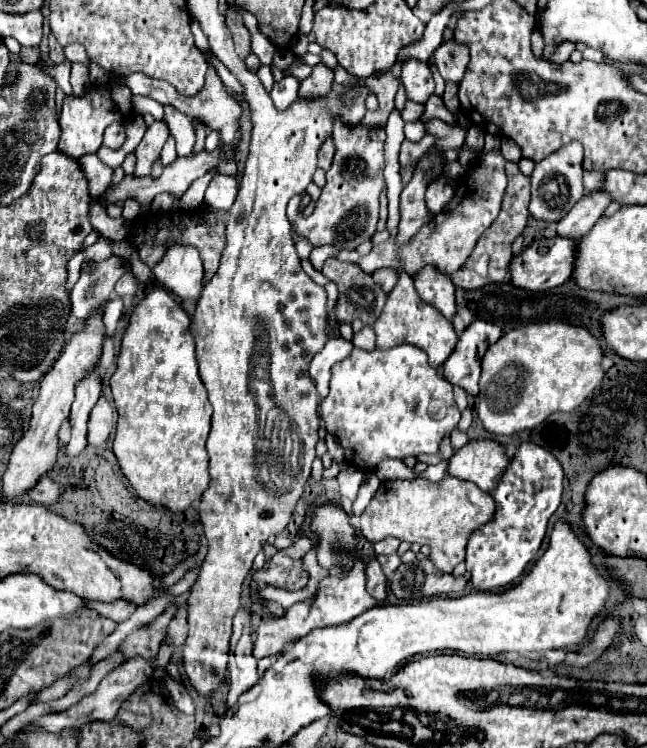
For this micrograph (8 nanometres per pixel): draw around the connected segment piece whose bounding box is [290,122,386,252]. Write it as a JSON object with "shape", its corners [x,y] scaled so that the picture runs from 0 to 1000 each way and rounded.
{"shape":[[[522,163],[513,179],[519,206],[510,227],[504,230],[504,249],[479,289],[448,289],[451,307],[479,321],[482,329],[516,329],[526,334],[550,334],[560,324],[572,321],[584,299],[584,262],[594,251],[594,171],[541,168]]]}

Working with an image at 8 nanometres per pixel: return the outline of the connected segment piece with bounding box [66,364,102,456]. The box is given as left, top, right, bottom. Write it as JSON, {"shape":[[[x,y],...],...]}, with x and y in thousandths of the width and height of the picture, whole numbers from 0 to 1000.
{"shape":[[[151,487],[145,495],[139,495],[121,513],[117,513],[117,535],[111,540],[111,586],[102,594],[102,607],[105,610],[121,610],[130,596],[133,596],[133,564],[139,556],[139,548],[145,545],[148,535],[155,532],[158,524],[158,511],[155,511],[155,497]]]}

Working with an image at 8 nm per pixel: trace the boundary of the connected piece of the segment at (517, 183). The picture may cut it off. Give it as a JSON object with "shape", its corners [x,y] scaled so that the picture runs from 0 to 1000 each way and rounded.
{"shape":[[[782,217],[782,233],[785,233],[785,251],[779,259],[779,270],[776,270],[776,283],[767,291],[767,297],[757,302],[757,307],[751,307],[745,313],[745,318],[739,321],[733,337],[726,340],[726,345],[720,348],[720,353],[714,358],[708,358],[702,366],[696,366],[699,377],[717,388],[736,388],[745,385],[757,377],[776,377],[782,372],[785,364],[785,353],[791,348],[791,324],[807,313],[819,283],[816,283],[816,273],[819,273],[819,235],[810,235],[801,225],[801,219],[794,217]]]}

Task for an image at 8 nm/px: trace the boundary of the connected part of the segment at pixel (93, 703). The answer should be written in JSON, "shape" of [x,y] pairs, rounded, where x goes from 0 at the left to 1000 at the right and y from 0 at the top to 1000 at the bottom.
{"shape":[[[207,877],[207,885],[195,882],[189,890],[176,893],[148,920],[148,925],[130,930],[117,944],[93,952],[93,955],[77,955],[77,957],[65,957],[59,963],[53,963],[49,968],[59,971],[59,973],[68,973],[68,976],[77,976],[77,979],[90,979],[96,973],[105,973],[105,971],[130,971],[133,963],[173,963],[182,952],[182,947],[189,944],[189,939],[204,928],[204,922],[210,917],[216,917],[219,912],[226,912],[226,901],[235,901],[238,893],[229,882],[216,880],[216,877]]]}

